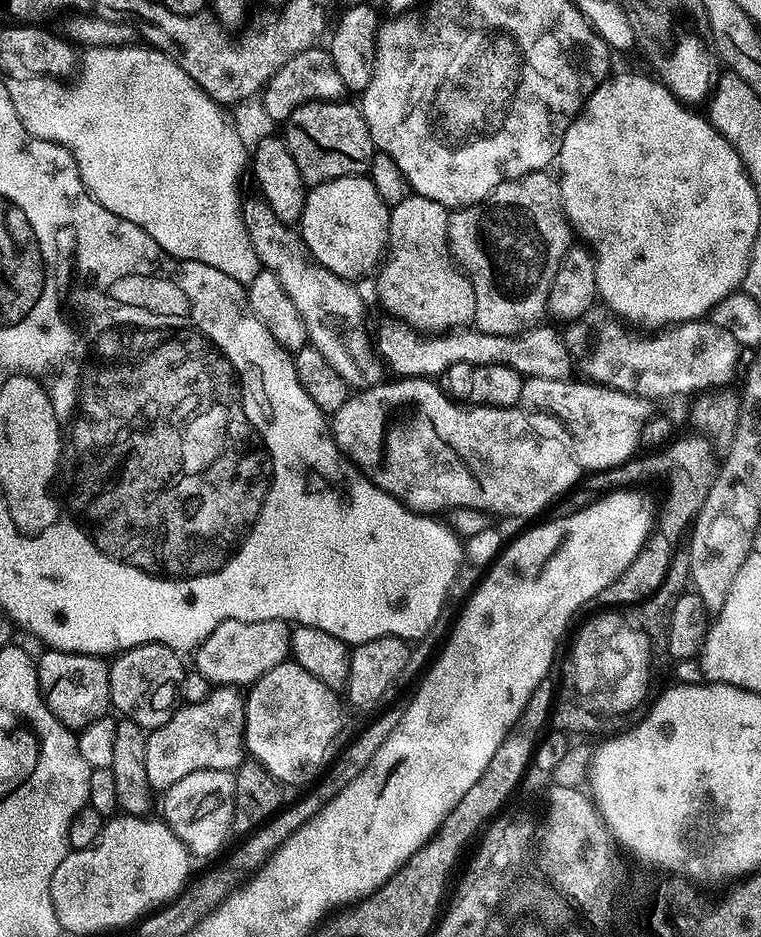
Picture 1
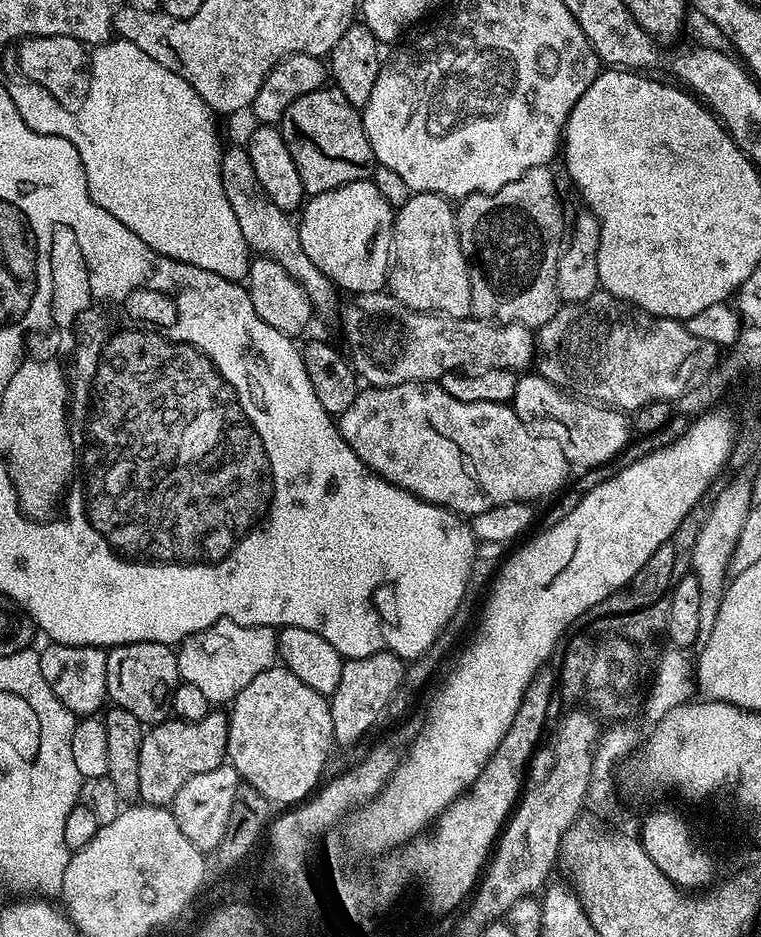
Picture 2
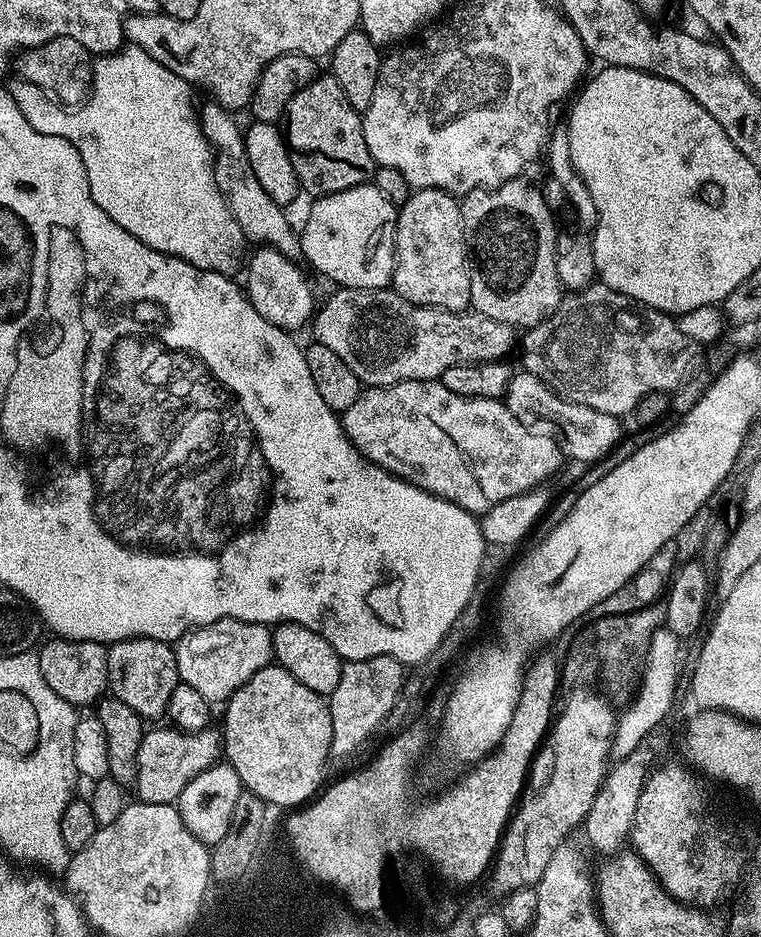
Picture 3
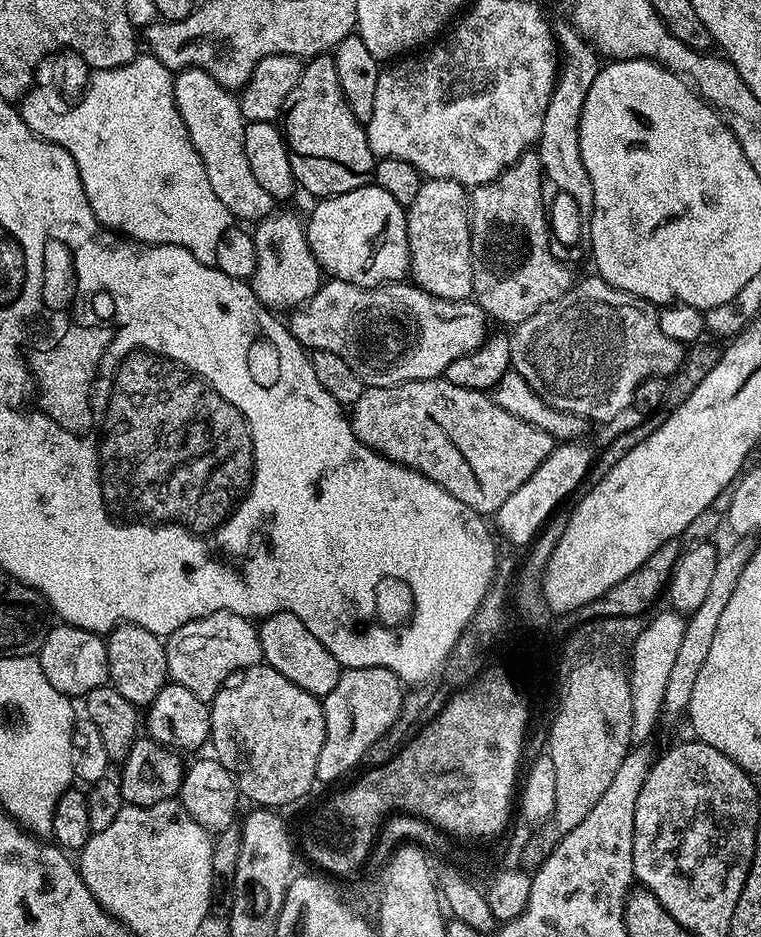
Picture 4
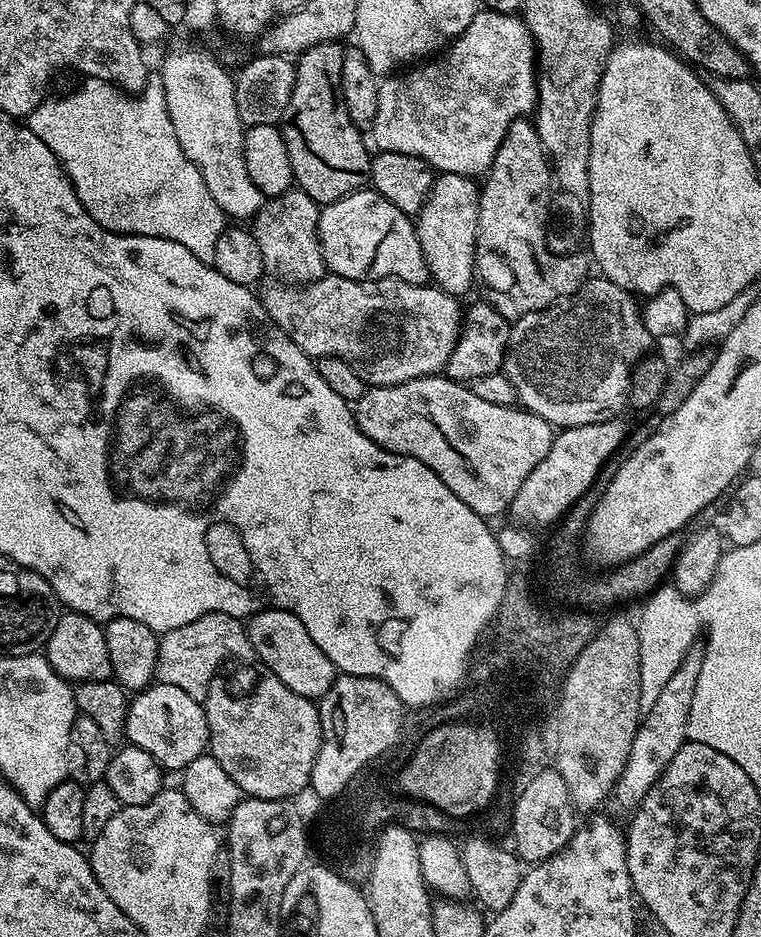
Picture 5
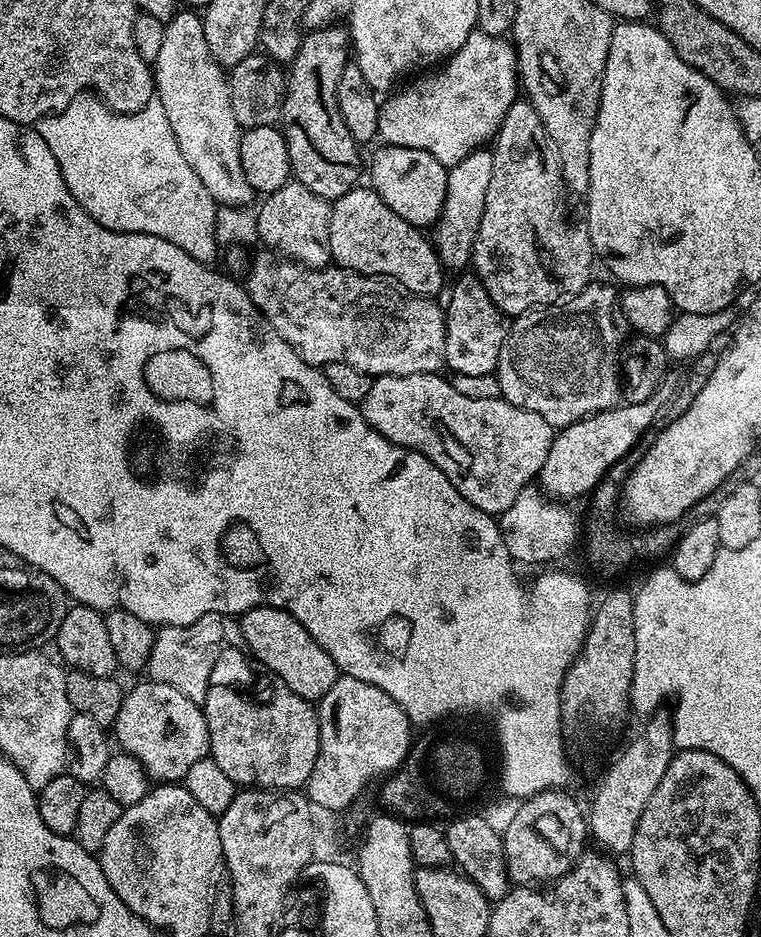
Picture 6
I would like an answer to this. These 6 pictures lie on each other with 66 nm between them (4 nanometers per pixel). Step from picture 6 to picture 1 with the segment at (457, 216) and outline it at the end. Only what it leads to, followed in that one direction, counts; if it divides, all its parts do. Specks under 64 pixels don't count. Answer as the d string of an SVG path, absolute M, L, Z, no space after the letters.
M409 194L405 200L398 202L397 204L391 205L389 214L388 214L388 247L386 249L386 259L383 261L382 267L379 269L378 277L380 276L380 281L377 282L376 288L380 291L380 304L385 309L385 313L395 316L399 320L405 320L408 324L411 324L413 328L419 328L421 330L451 330L461 326L468 326L473 323L476 319L476 303L474 302L474 290L472 289L472 284L468 281L467 276L464 275L463 271L458 267L455 260L452 258L452 252L448 248L448 217L450 215L449 209L443 208L438 202L434 202L430 198L425 196L417 196L415 194Z

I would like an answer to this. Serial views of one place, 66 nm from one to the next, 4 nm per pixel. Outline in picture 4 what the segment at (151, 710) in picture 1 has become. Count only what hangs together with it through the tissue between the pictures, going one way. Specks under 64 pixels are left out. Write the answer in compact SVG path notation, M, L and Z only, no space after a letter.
M118 624L107 633L106 643L111 687L116 688L126 702L137 706L152 704L164 685L169 683L165 641L137 624Z

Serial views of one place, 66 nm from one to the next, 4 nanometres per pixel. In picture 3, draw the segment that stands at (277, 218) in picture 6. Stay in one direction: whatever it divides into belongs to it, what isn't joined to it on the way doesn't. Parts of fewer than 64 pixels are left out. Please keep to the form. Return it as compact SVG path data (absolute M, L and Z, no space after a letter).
M260 246L255 250L257 252L248 260L248 300L254 310L266 318L266 322L283 328L289 334L295 333L295 328L302 327L304 323L305 327L313 319L312 284L293 257L269 246Z

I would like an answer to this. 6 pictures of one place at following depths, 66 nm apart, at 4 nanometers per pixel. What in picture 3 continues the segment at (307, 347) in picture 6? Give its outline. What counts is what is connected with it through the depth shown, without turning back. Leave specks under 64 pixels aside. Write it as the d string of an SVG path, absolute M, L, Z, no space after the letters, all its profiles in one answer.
M337 287L336 293L325 302L324 305L317 307L314 312L314 319L311 321L310 329L314 335L315 343L326 346L329 350L334 350L334 354L338 354L338 358L342 358L342 362L346 362L346 366L350 366L350 370L354 370L356 377L360 379L361 385L371 386L374 388L384 388L387 384L397 384L403 380L439 380L442 373L450 370L450 366L458 366L459 364L485 364L491 360L503 360L509 354L512 343L517 343L517 329L511 328L506 322L498 322L494 318L486 318L486 314L475 310L465 310L463 312L451 312L445 308L431 308L422 304L415 304L412 300L407 300L398 295L391 287L387 288L342 288Z

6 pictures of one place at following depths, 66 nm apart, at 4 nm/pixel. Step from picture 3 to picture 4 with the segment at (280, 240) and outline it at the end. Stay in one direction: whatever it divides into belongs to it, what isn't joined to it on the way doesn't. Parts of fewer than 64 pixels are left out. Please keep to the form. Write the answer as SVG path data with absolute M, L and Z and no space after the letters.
M185 68L175 73L172 85L174 96L180 96L177 104L182 122L188 131L194 150L202 158L206 166L206 178L210 178L210 186L214 194L218 194L218 202L228 207L228 213L237 221L252 220L259 222L266 216L273 215L274 202L250 170L250 162L246 162L246 146L244 145L244 125L240 114L240 101L229 89L223 88L206 70L201 68Z

